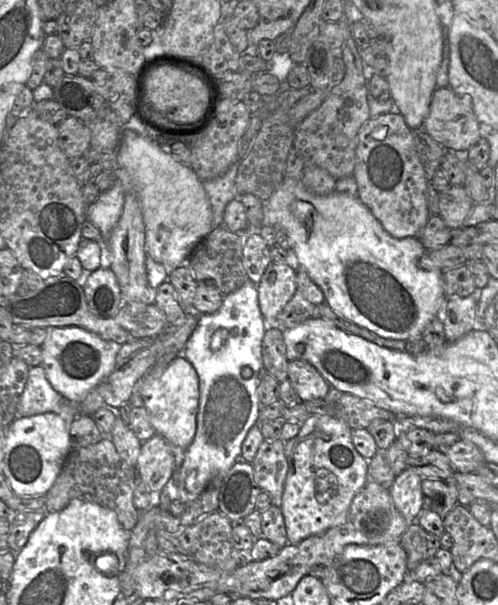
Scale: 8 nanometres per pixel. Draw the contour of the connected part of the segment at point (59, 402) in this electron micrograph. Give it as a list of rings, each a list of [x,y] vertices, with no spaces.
[[[41,365],[29,368],[27,382],[16,409],[17,415],[22,417],[55,413],[67,423],[82,415],[78,404],[66,400],[52,388]]]

